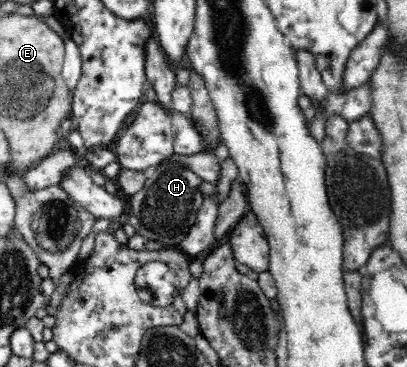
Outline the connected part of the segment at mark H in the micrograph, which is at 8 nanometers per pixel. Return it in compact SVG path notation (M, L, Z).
M168 161L146 169L144 173L147 177L144 188L129 199L131 212L140 221L137 234L142 235L147 241L154 240L165 248L175 248L195 225L198 210L205 196L200 191L200 184L205 180L196 175L192 169Z

